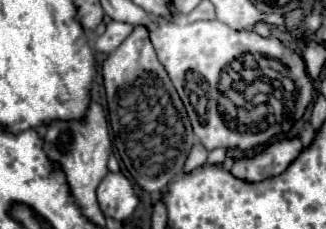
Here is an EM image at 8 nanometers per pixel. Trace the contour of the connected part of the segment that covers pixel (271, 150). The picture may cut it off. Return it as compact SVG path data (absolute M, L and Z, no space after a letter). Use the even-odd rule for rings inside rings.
M299 137L269 143L261 153L235 161L231 173L245 181L263 181L267 177L283 173L291 165L291 161L297 159L301 149L303 143Z

